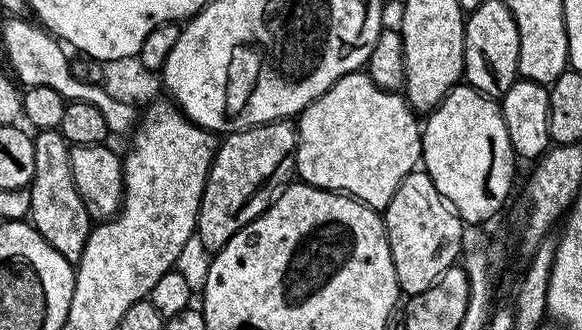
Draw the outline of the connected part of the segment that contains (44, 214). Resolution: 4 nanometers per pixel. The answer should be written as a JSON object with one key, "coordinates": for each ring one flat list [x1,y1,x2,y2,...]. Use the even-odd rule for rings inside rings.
{"coordinates":[[40,130,32,136,34,178,30,185,30,223,62,254,62,258,79,261,94,224,74,186,70,174,70,146,58,130]]}

